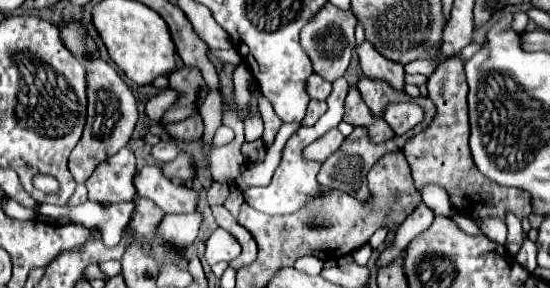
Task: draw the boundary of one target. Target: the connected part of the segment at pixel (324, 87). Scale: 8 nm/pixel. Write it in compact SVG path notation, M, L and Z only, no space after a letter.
M313 73L307 81L307 93L311 99L325 101L332 91L332 84Z

